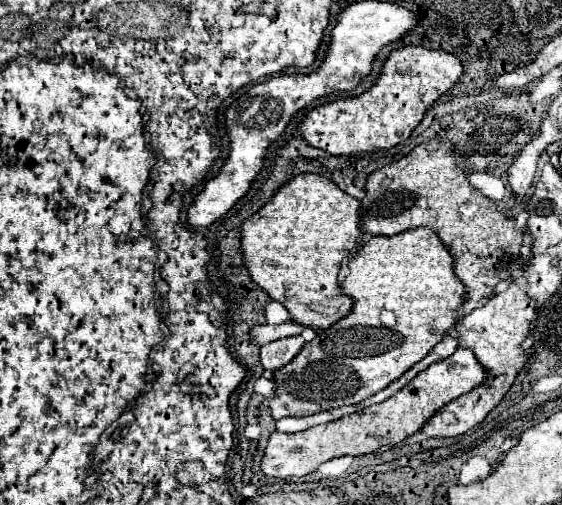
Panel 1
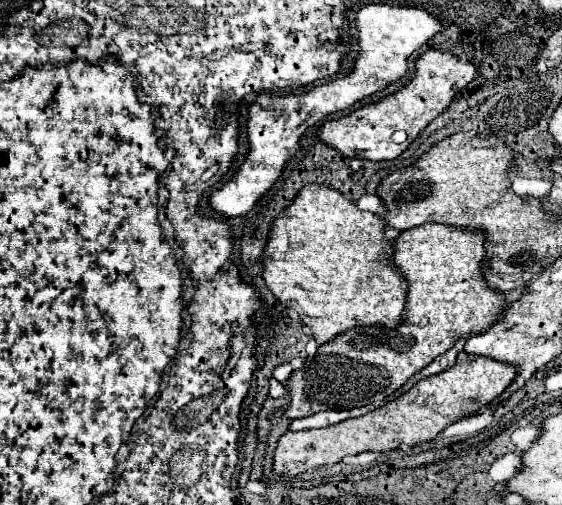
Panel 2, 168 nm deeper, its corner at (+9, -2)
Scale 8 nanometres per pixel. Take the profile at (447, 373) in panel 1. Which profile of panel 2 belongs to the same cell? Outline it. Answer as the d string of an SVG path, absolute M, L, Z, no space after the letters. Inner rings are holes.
M466 352L458 354L454 368L430 376L412 386L406 394L388 402L374 412L360 418L350 418L336 426L326 426L322 430L286 432L274 452L274 472L284 476L298 476L308 468L318 468L324 464L340 462L348 454L360 454L368 450L388 452L400 442L416 446L436 438L446 426L462 420L464 416L488 406L498 398L516 378L518 368L514 364L504 364L486 356L470 356Z

